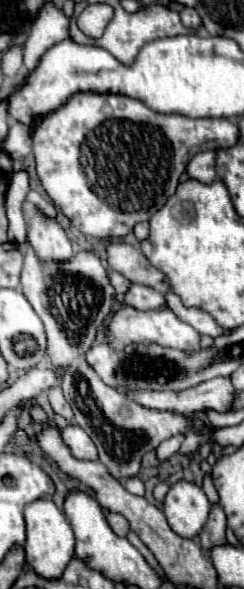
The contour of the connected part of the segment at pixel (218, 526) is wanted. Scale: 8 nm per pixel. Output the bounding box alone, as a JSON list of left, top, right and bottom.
[199,503,227,553]

